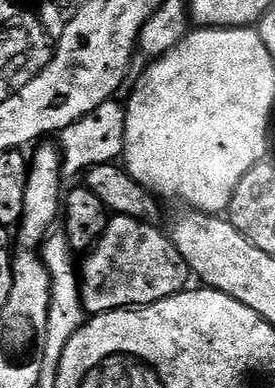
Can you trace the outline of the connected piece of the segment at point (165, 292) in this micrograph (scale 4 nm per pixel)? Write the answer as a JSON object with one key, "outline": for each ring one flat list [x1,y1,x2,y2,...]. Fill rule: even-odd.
{"outline":[[117,215,111,216,108,227,104,231,104,235,98,240,98,244,94,246,93,250,85,254,84,260,80,265,80,286,82,292,82,305,86,309,87,314,97,315,99,313,110,313,114,309,128,309,131,307,141,307,143,305,155,305,160,303,164,299,168,299,172,295,183,292,187,288,188,282,191,280,192,274,188,263,184,259,184,255,180,255,180,251,174,245,174,242,170,240,169,236,165,232,161,233,161,228,158,225,149,225,146,221,137,221,134,217,120,217]]}

